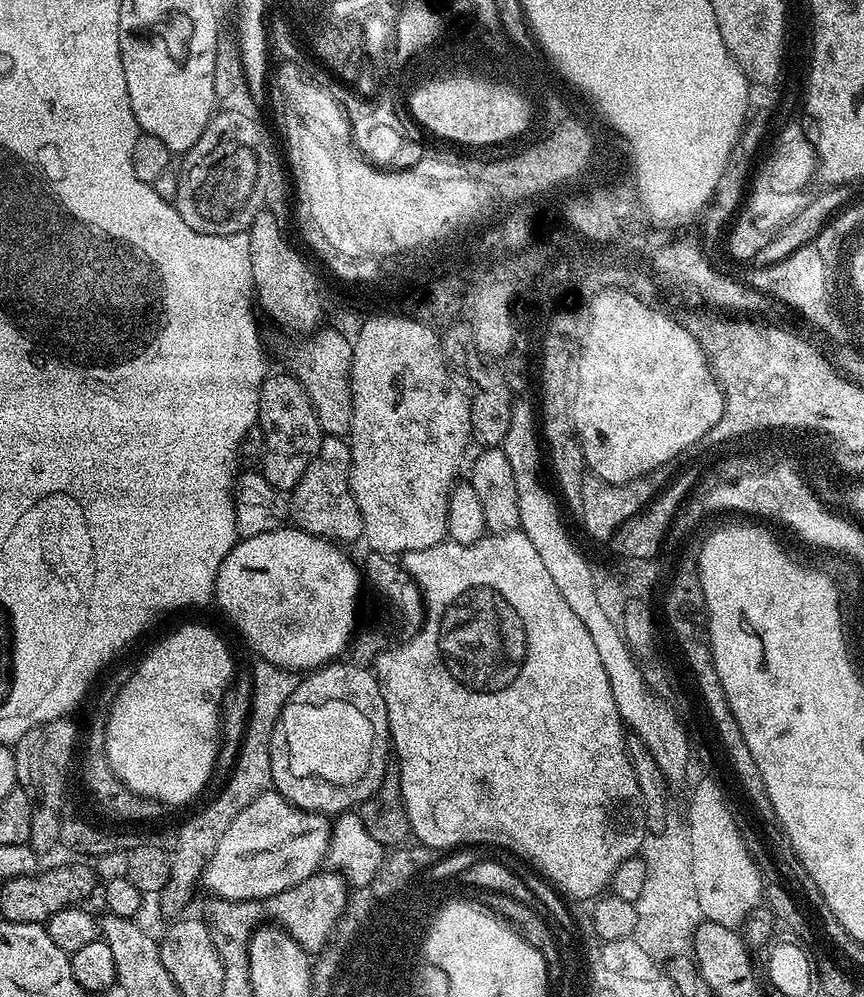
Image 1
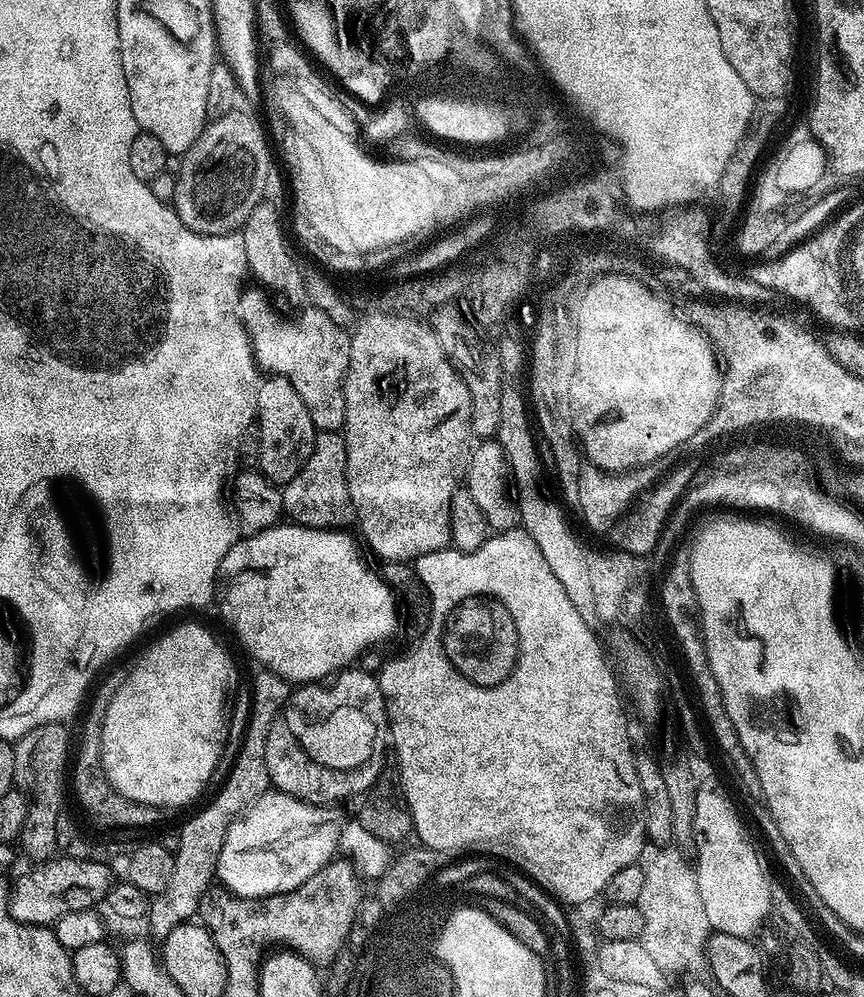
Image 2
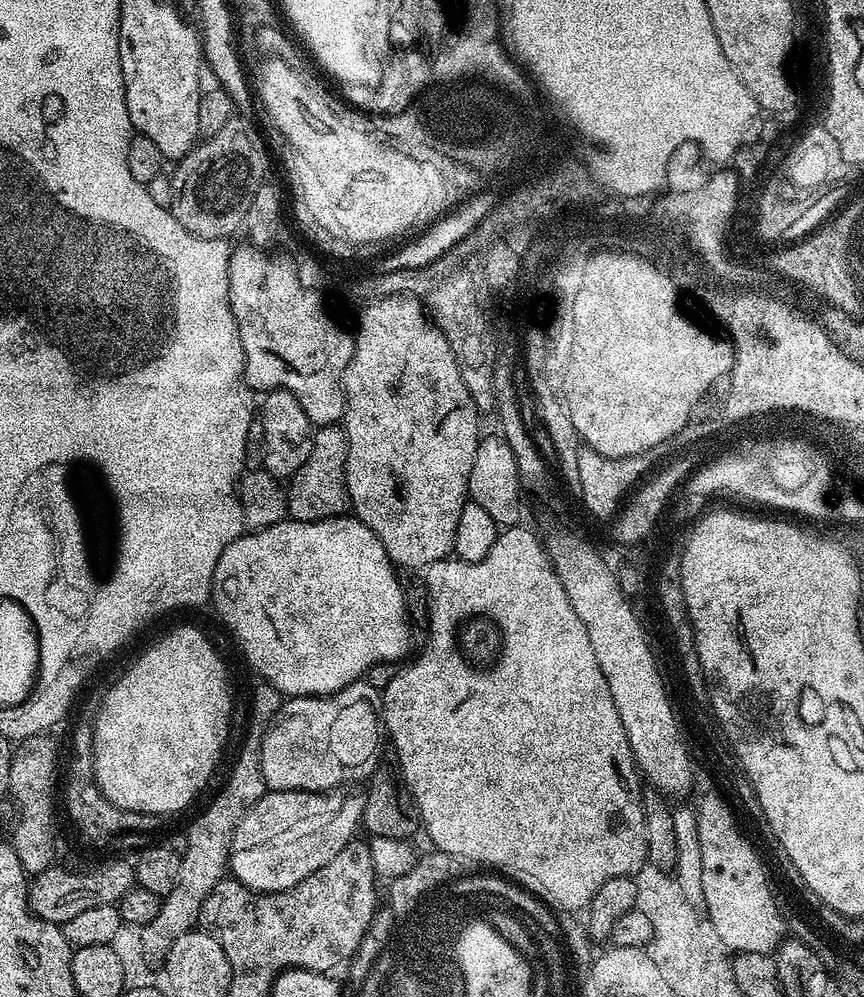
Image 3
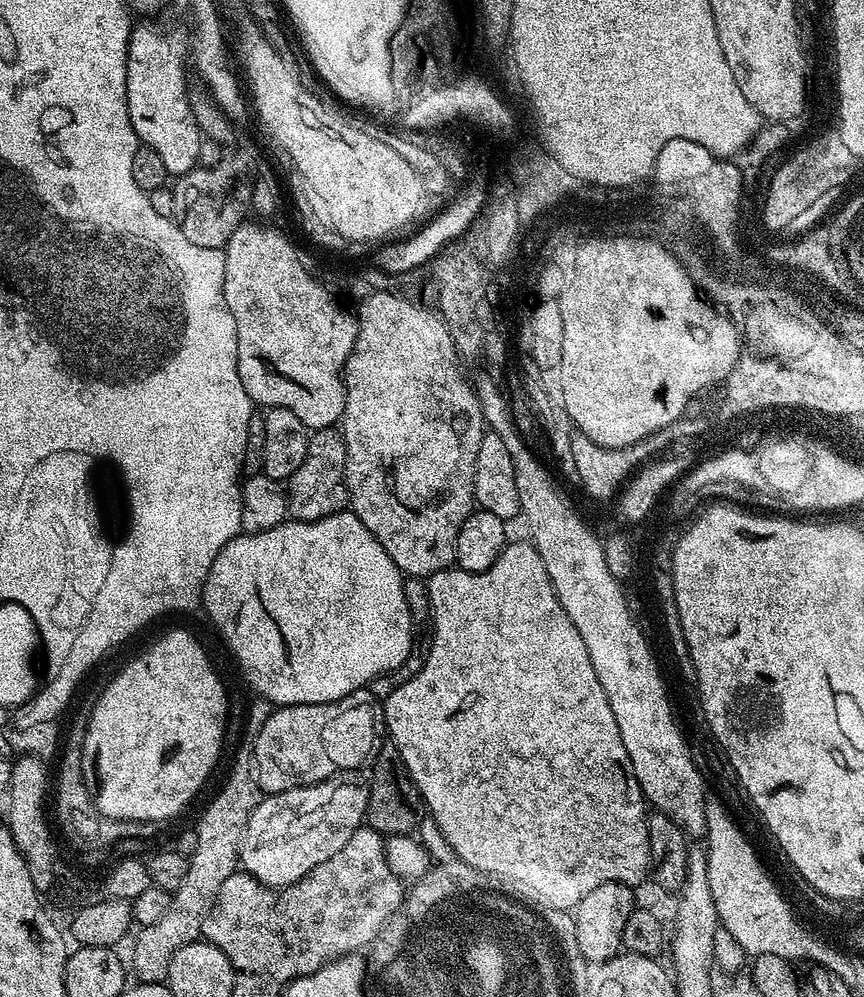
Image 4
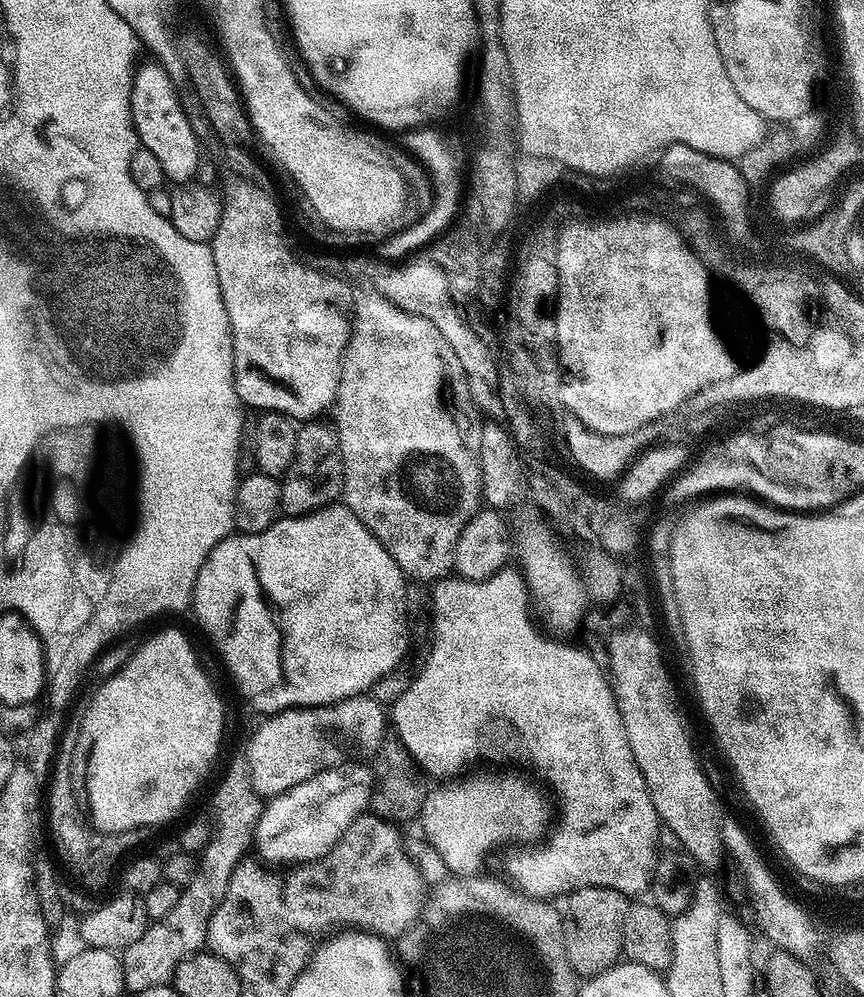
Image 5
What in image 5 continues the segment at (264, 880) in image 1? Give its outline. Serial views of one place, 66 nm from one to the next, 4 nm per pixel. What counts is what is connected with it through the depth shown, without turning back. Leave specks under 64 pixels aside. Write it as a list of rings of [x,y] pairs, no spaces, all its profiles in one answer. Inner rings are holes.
[[[364,762],[335,764],[265,803],[256,823],[255,855],[268,866],[299,866],[321,860],[350,825],[369,811],[371,802],[371,767]]]

